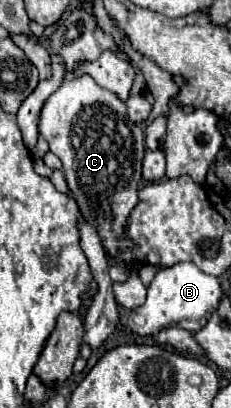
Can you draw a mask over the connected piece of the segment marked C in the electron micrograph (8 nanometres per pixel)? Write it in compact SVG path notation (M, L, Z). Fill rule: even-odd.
M89 74L67 78L59 90L55 90L45 108L41 110L39 134L45 136L53 154L63 162L63 174L69 186L69 194L75 198L83 218L97 230L101 244L109 256L119 256L123 250L133 248L133 240L127 236L129 214L139 204L137 192L141 188L141 164L145 156L145 132L141 126L127 118L125 102L117 94L101 88ZM75 118L77 118L77 150L75 150Z

